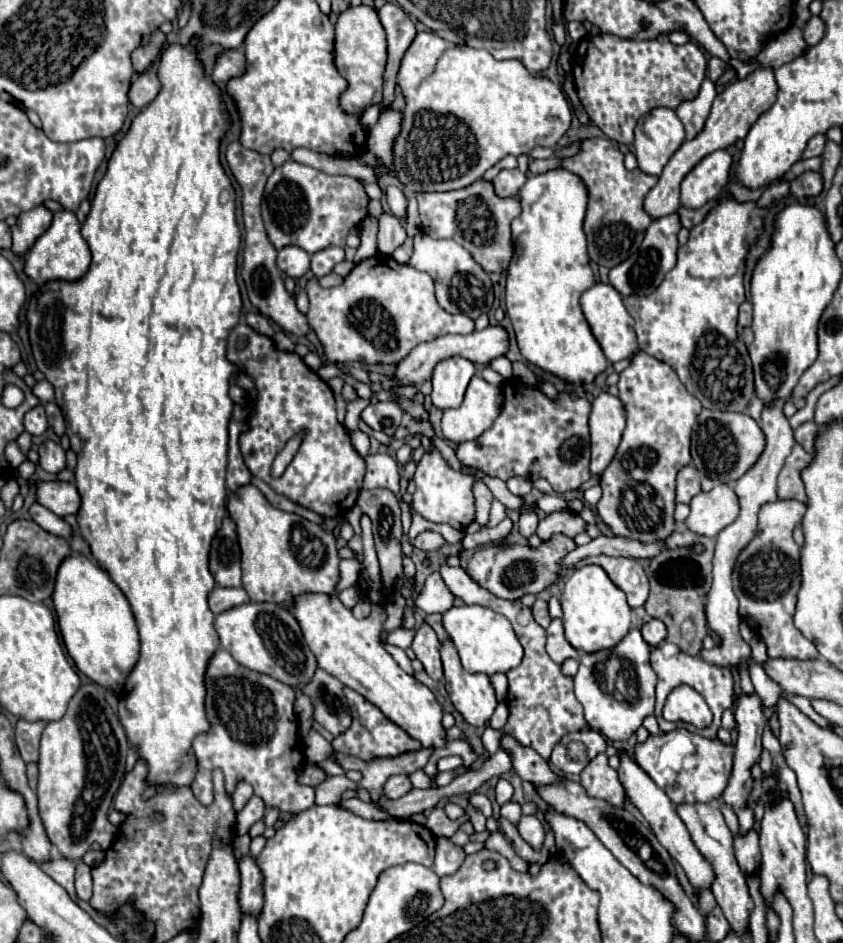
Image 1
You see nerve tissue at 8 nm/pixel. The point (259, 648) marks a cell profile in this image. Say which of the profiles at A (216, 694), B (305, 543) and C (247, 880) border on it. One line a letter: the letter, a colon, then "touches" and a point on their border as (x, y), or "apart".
A: touches (257, 671)
B: touches (270, 602)
C: apart

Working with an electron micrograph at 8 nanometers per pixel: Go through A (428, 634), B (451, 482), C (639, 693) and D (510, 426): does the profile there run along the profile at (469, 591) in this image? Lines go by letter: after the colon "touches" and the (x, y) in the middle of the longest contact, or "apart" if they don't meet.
A: apart
B: apart
C: touches (579, 702)
D: apart

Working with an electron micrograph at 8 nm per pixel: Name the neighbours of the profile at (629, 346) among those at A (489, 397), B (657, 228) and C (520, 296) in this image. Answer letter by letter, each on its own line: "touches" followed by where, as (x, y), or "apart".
A: apart
B: touches (614, 288)
C: touches (589, 325)

